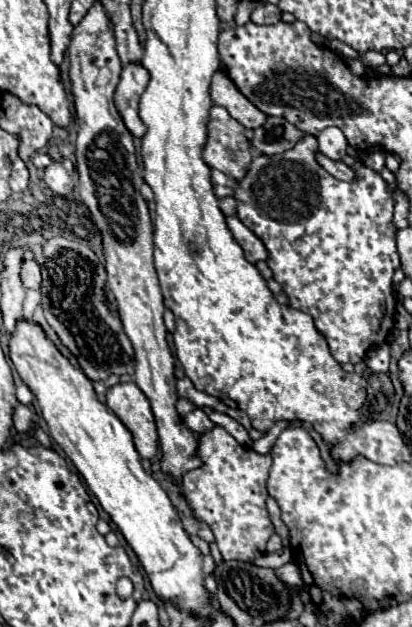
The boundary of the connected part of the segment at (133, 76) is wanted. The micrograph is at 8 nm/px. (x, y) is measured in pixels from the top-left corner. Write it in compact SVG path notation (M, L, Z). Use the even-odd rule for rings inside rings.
M128 64L122 68L120 82L114 92L116 110L120 112L126 128L134 138L142 138L146 134L146 128L138 116L138 102L148 84L148 72L140 68L140 64Z

